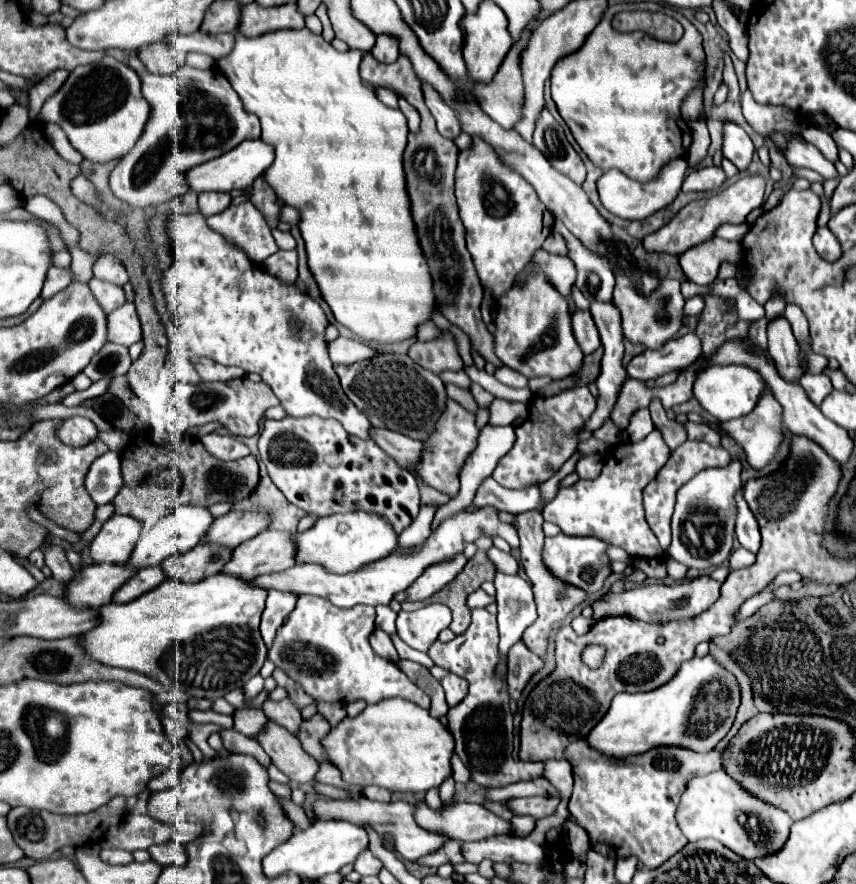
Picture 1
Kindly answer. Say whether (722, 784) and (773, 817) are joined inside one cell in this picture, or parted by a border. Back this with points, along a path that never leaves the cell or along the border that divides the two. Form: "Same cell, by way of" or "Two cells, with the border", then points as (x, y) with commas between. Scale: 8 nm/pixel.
Same cell, by way of (750, 804)

